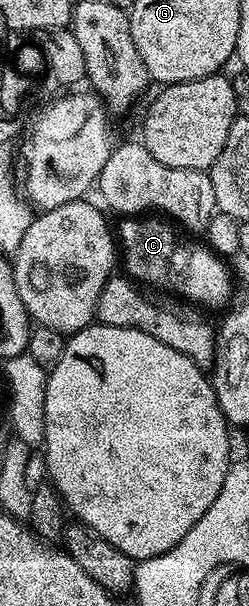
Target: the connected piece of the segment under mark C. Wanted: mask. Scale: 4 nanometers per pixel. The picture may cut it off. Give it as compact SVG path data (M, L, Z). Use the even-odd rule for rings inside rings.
M131 214L120 220L123 221L119 228L117 224L117 252L121 257L122 271L130 279L148 289L160 288L163 292L172 292L180 301L204 309L219 308L230 298L228 261L211 251L202 239L192 238L170 219L155 214Z

